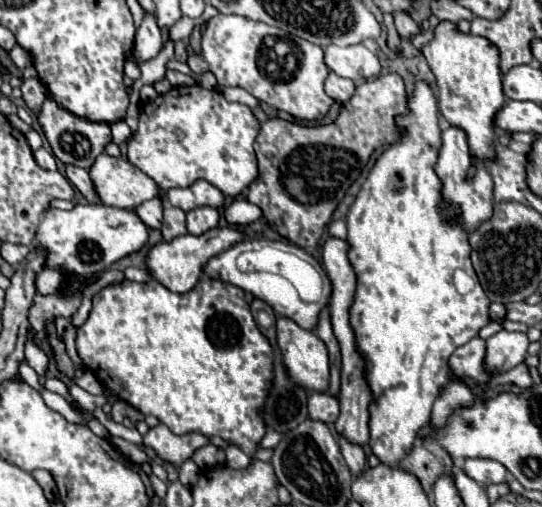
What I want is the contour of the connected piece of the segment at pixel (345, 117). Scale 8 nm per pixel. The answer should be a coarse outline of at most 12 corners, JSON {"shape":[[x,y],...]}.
{"shape":[[401,76],[357,84],[333,124],[271,118],[247,200],[317,242],[375,148],[397,140]]}

